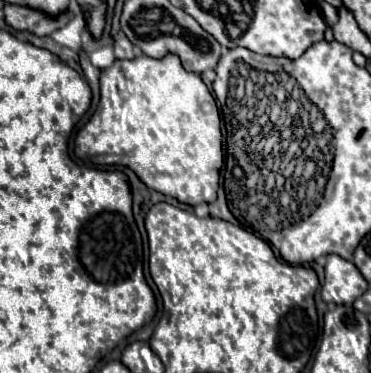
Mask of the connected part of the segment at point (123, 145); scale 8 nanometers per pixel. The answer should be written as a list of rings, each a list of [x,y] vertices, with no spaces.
[[[175,53],[161,59],[139,55],[133,59],[117,59],[109,69],[101,71],[101,101],[93,117],[77,133],[73,153],[81,161],[93,165],[125,165],[149,187],[185,205],[211,203],[217,199],[220,170],[223,167],[221,119],[213,95],[199,75],[181,67]]]

